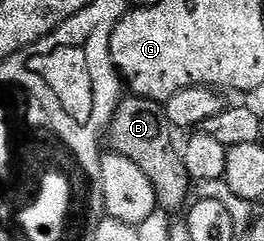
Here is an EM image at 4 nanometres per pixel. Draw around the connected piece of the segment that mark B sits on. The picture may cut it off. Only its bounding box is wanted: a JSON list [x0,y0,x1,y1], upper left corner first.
[108,96,193,216]

